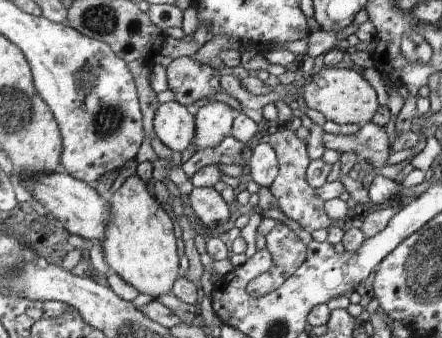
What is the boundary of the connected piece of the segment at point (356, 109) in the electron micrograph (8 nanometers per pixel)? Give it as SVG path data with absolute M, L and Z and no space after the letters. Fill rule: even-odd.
M326 68L313 75L306 76L301 87L303 99L311 109L317 109L325 116L326 121L338 124L371 123L373 115L382 101L377 101L375 88L369 85L361 73L349 68Z

